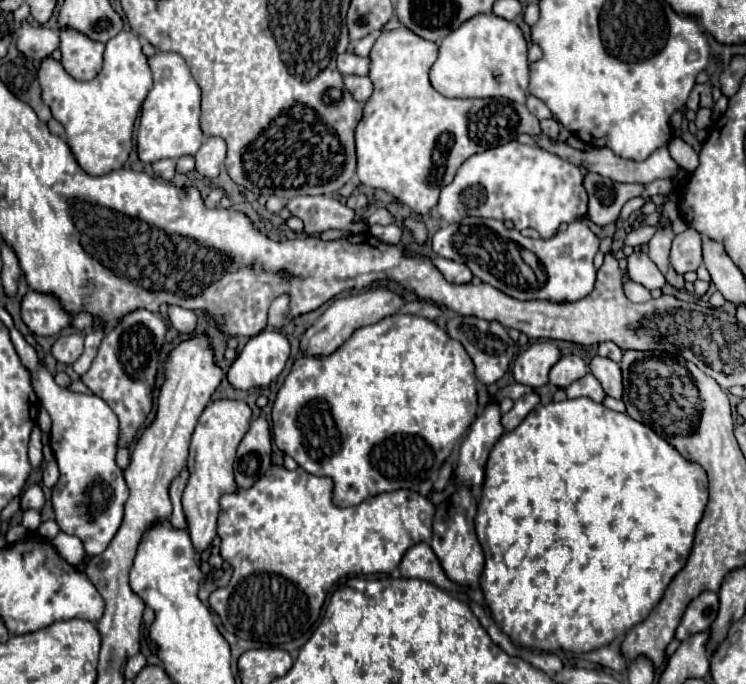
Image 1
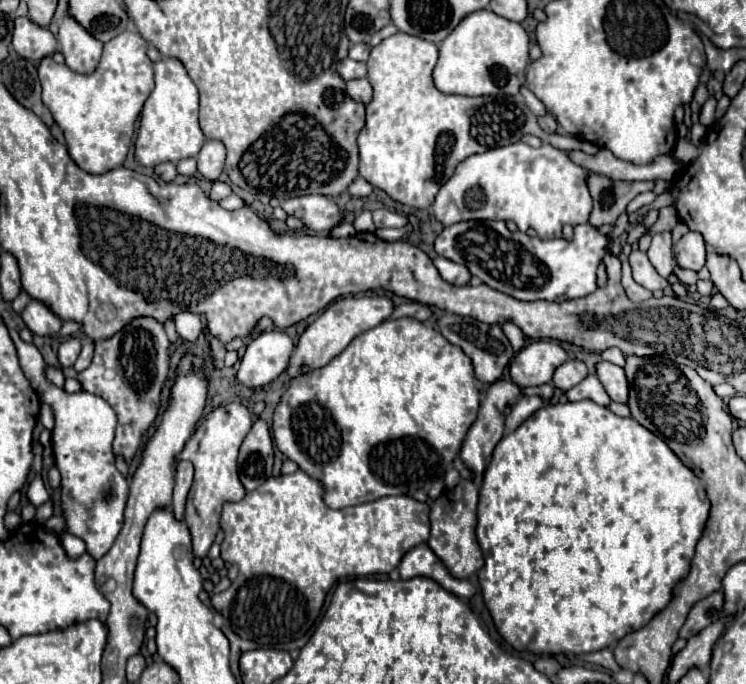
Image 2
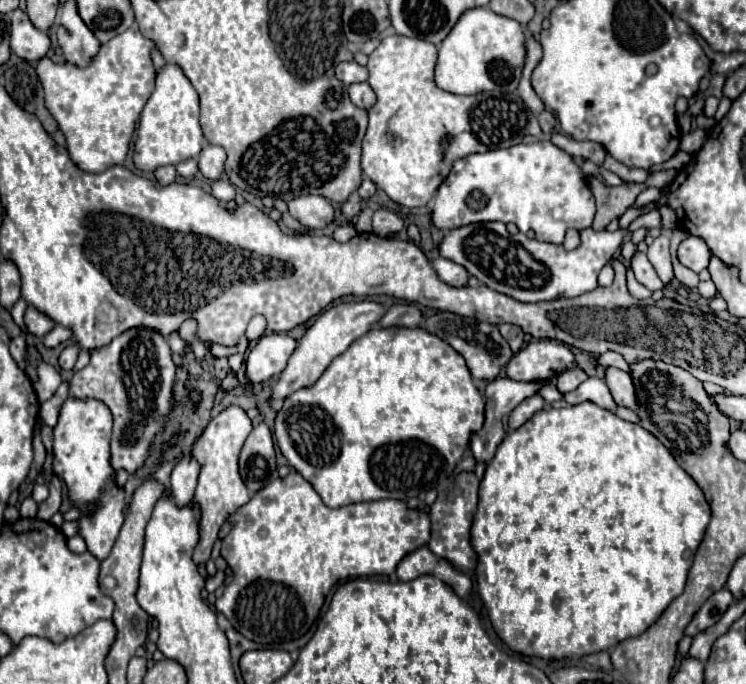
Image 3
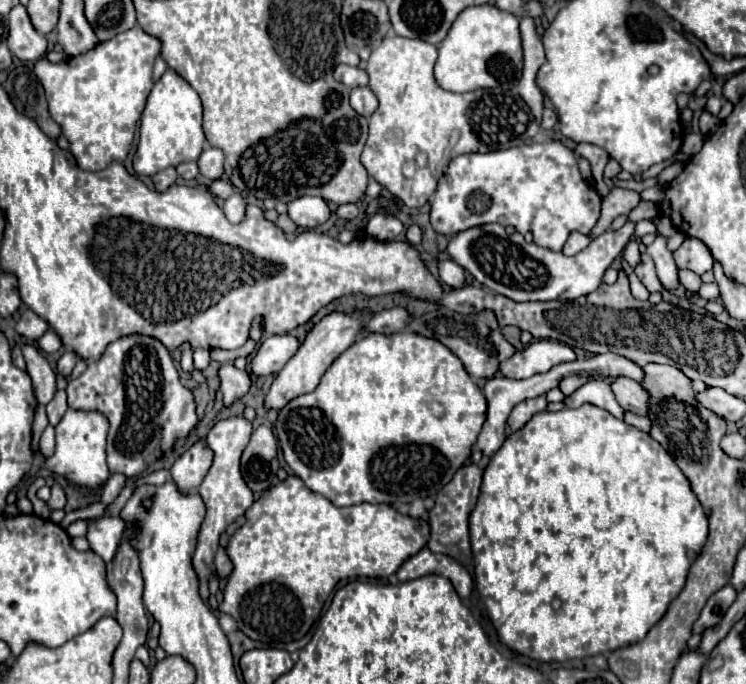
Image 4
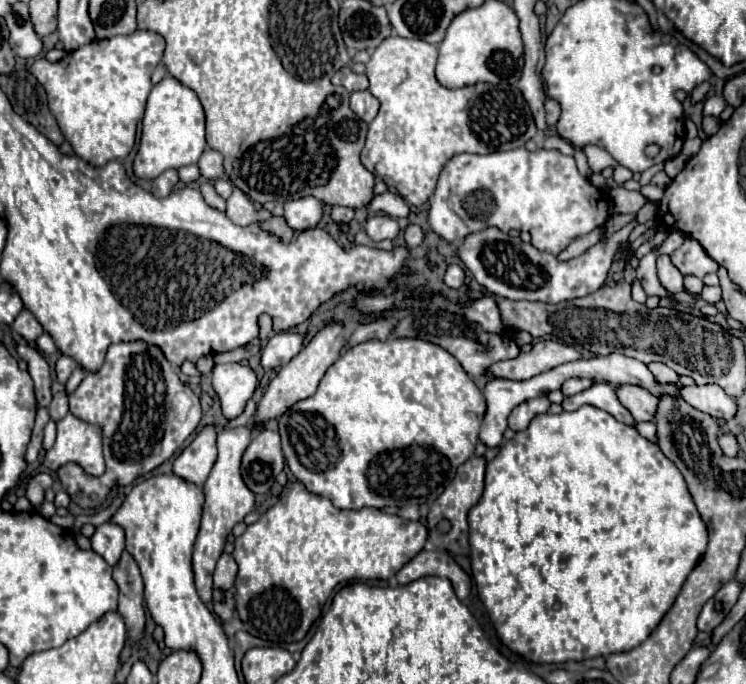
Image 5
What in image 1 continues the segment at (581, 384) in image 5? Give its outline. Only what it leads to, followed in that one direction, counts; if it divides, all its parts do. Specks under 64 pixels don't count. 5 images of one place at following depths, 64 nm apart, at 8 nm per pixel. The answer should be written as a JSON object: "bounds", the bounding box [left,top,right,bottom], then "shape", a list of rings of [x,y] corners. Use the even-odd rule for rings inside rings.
{"bounds":[550,356,590,388],"shape":[[[562,356],[552,372],[550,372],[550,384],[558,386],[558,388],[568,388],[572,382],[584,378],[590,372],[590,368],[584,364],[584,360],[580,356]]]}

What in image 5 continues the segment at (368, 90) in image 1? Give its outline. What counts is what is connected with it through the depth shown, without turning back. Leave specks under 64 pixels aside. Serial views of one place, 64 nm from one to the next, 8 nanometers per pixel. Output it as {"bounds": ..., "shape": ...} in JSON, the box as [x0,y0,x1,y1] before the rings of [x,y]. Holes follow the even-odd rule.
{"bounds":[350,90,380,124],"shape":[[[364,90],[364,92],[352,92],[350,94],[350,108],[354,110],[354,114],[360,120],[370,124],[376,118],[376,114],[378,114],[380,102],[368,90]]]}

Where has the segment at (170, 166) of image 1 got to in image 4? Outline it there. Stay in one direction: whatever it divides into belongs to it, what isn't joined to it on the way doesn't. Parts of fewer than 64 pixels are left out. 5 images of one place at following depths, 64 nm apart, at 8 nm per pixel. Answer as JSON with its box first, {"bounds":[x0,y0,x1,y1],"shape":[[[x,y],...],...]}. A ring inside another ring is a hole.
{"bounds":[152,168,178,192],"shape":[[[166,168],[162,172],[158,172],[156,176],[152,176],[152,182],[154,182],[154,188],[156,192],[166,192],[174,182],[176,182],[178,174],[174,168]]]}

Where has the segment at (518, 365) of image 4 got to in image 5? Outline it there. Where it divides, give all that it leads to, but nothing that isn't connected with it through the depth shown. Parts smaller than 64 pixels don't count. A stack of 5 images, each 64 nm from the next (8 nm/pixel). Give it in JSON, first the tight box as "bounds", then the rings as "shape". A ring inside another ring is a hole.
{"bounds":[488,340,580,380],"shape":[[[538,340],[530,352],[520,354],[516,360],[494,362],[488,368],[488,376],[506,380],[528,380],[542,372],[548,372],[560,364],[580,360],[580,352],[560,340]]]}

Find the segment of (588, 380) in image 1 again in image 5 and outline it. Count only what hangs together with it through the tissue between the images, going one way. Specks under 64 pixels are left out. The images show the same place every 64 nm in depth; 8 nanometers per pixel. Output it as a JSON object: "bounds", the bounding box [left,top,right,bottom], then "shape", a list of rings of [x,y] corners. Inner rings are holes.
{"bounds":[562,382,636,426],"shape":[[[594,382],[588,390],[576,394],[576,396],[564,398],[562,408],[568,410],[568,412],[572,412],[572,410],[578,410],[584,404],[596,406],[596,408],[612,414],[618,422],[624,422],[628,426],[636,426],[636,420],[632,418],[632,414],[628,412],[628,408],[624,408],[622,402],[618,400],[616,388],[612,384],[608,384],[608,382]]]}

